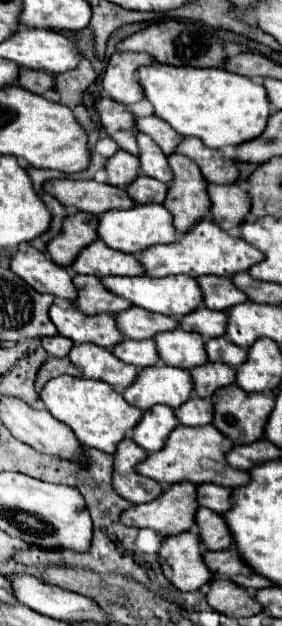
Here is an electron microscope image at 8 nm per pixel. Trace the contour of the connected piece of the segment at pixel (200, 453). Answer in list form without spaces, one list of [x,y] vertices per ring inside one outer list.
[[[178,425],[166,439],[164,447],[156,453],[148,453],[148,457],[136,465],[136,471],[158,483],[178,483],[178,481],[190,481],[196,485],[216,483],[234,489],[248,483],[248,473],[226,467],[226,463],[222,463],[222,455],[226,455],[228,445],[232,443],[228,443],[228,439],[214,425],[202,425],[202,427]]]

